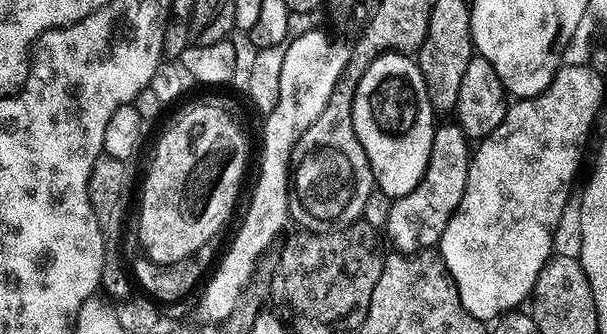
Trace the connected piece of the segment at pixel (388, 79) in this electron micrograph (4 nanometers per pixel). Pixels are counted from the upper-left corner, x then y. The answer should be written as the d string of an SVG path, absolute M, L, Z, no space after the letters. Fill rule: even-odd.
M383 53L369 65L365 75L359 80L349 115L353 119L357 139L361 139L361 147L365 147L375 188L392 199L409 195L409 191L413 191L413 187L417 187L417 183L421 183L425 175L429 151L433 147L433 135L437 128L437 114L429 103L429 91L425 91L425 79L418 64L405 53Z

